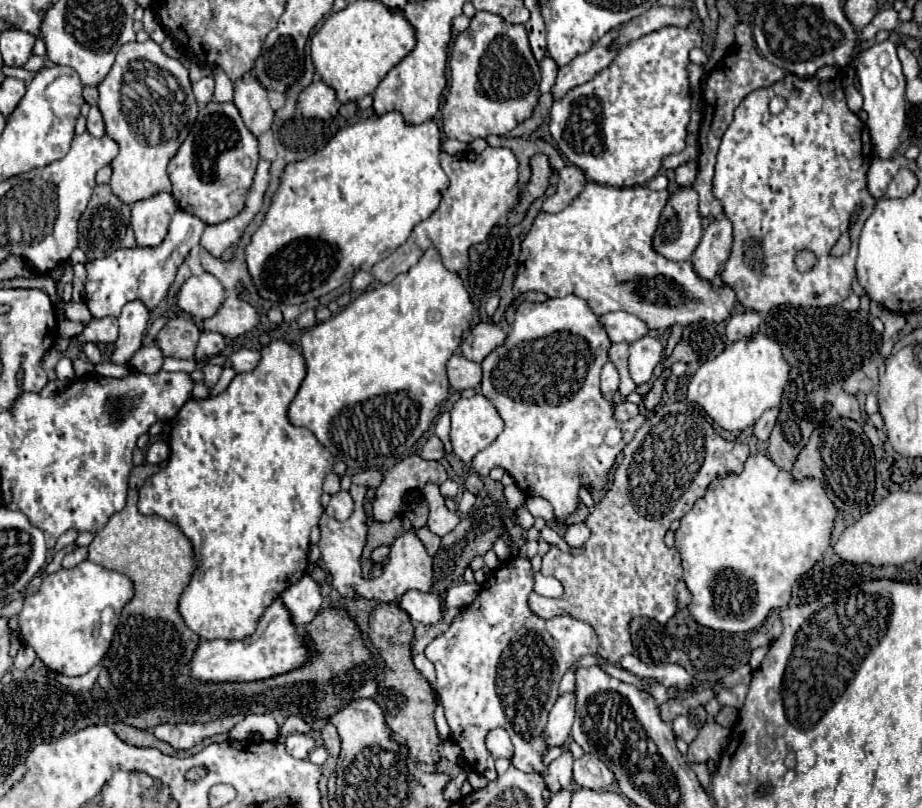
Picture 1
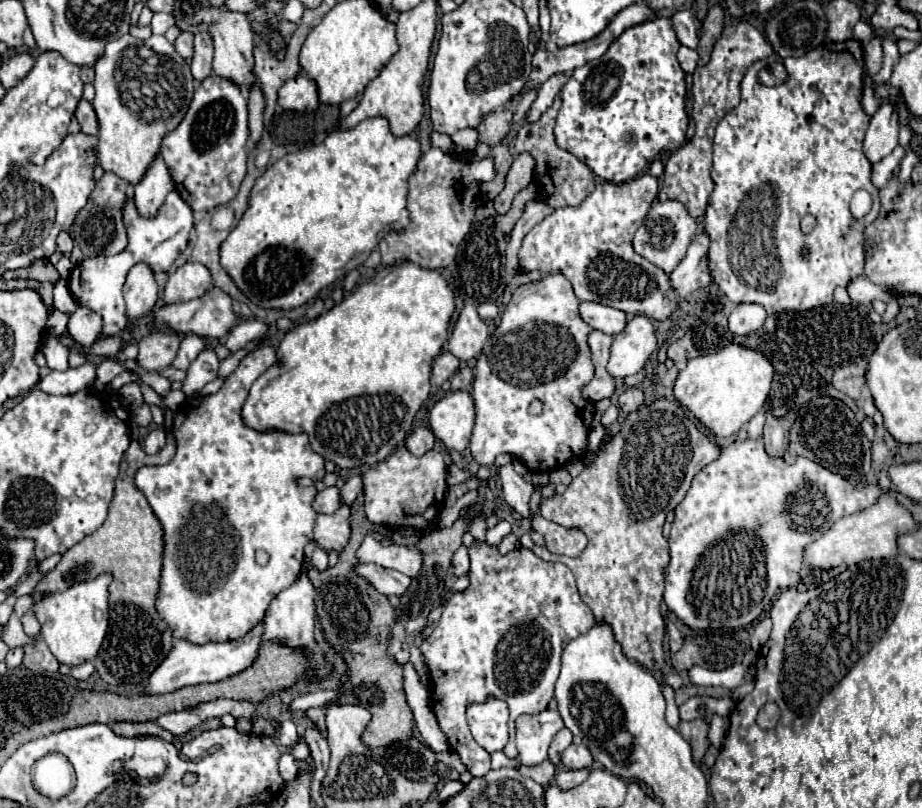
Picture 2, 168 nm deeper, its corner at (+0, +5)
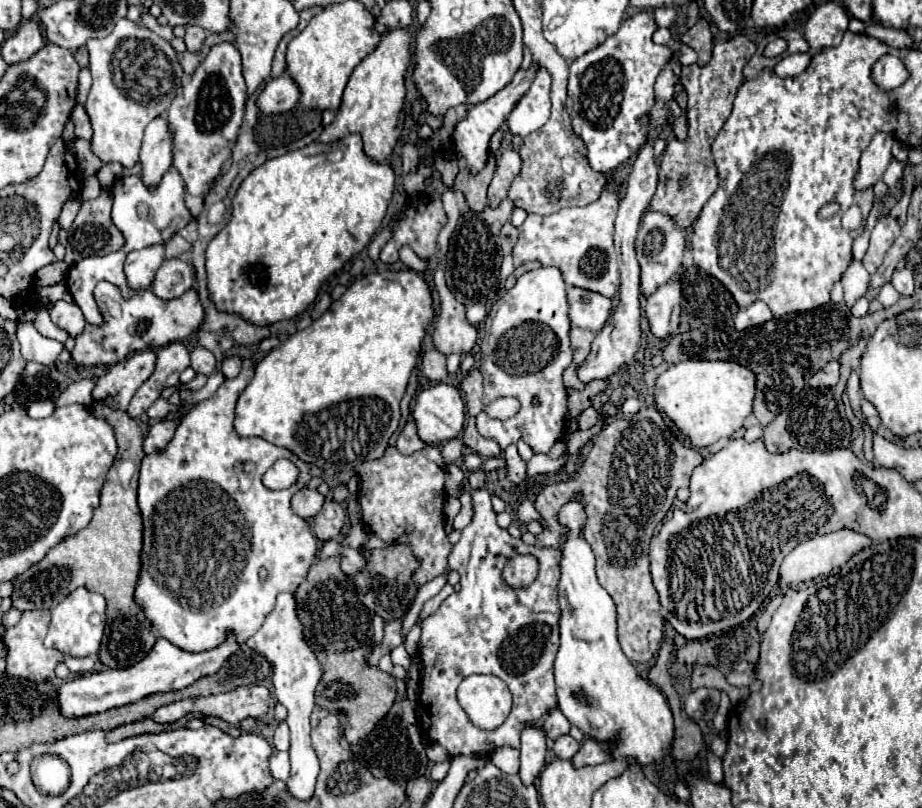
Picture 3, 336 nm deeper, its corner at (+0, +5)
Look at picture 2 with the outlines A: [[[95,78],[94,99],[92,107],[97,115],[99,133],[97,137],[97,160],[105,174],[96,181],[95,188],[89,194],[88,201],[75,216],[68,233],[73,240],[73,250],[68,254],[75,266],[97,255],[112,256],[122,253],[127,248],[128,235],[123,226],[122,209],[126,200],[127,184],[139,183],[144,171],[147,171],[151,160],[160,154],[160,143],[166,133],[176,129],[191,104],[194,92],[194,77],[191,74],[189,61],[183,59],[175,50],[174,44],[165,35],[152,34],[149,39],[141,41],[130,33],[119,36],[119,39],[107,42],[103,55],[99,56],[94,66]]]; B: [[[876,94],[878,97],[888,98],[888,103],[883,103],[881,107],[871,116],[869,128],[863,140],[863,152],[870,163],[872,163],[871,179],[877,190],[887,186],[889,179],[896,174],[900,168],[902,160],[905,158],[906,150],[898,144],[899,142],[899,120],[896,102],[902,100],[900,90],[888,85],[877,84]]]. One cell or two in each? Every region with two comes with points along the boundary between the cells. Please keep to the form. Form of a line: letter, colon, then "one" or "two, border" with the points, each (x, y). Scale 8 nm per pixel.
A: two, border (105, 172), (114, 172), (128, 182)
B: two, border (898, 144), (888, 154), (872, 164)

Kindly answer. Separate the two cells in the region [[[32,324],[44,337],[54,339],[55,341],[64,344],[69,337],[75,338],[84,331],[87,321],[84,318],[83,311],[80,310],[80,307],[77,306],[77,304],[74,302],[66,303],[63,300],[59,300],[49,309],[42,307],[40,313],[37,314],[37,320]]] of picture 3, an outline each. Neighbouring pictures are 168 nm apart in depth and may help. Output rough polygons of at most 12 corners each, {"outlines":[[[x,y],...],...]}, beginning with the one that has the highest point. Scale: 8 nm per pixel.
{"outlines":[[[74,302],[49,308],[53,324],[77,337],[87,324]],[[42,307],[32,324],[48,339],[66,343],[66,331],[53,324],[48,308]]]}

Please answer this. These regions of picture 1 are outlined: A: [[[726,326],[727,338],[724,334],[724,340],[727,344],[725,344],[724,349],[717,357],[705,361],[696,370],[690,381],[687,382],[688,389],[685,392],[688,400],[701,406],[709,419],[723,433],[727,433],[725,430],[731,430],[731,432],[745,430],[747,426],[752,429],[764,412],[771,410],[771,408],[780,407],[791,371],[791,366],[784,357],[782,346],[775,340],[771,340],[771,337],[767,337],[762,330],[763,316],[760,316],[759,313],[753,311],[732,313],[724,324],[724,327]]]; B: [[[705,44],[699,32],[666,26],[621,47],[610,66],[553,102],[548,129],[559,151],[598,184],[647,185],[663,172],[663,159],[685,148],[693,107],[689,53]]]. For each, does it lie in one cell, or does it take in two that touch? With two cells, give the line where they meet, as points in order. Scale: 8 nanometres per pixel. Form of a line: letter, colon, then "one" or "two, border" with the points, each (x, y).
A: two, border (761, 329), (746, 337), (727, 343)
B: one

